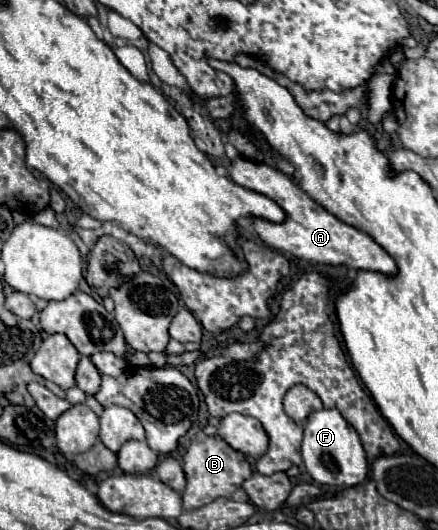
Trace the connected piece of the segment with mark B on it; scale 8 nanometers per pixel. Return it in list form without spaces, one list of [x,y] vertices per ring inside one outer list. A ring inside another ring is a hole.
[[[203,431],[197,433],[183,455],[185,473],[187,473],[187,489],[183,491],[183,509],[197,509],[211,503],[217,497],[227,497],[233,501],[249,501],[243,493],[241,483],[251,477],[251,467],[243,453],[231,449],[221,437],[209,437]]]

